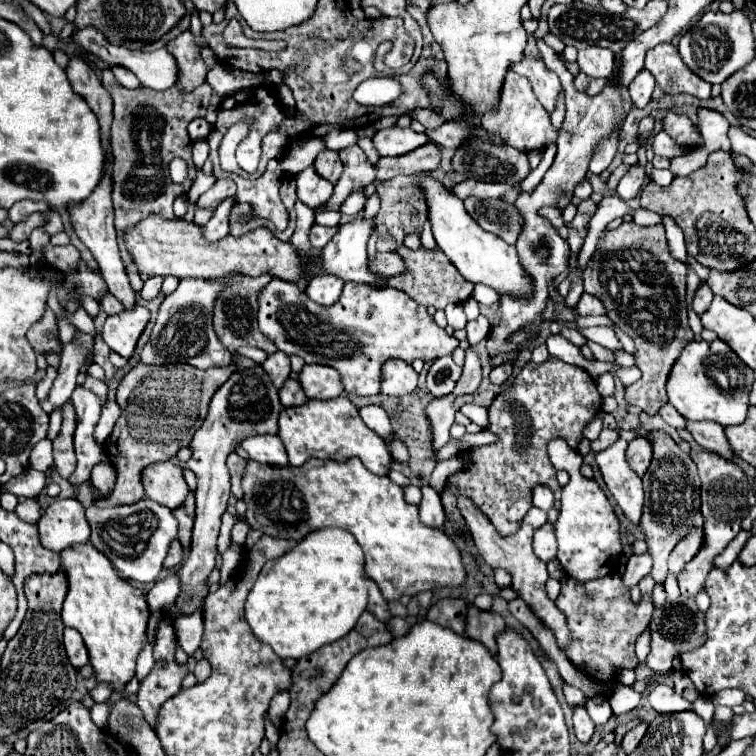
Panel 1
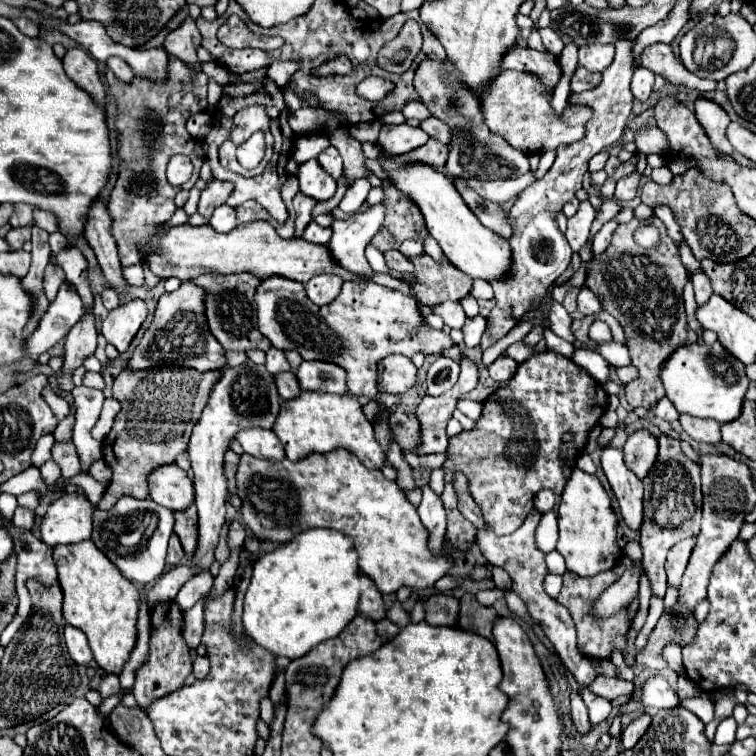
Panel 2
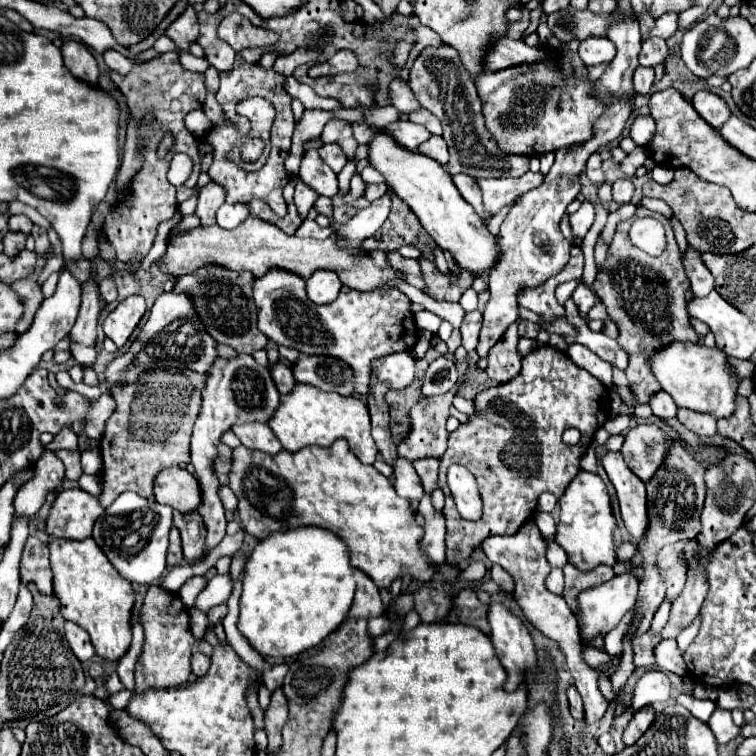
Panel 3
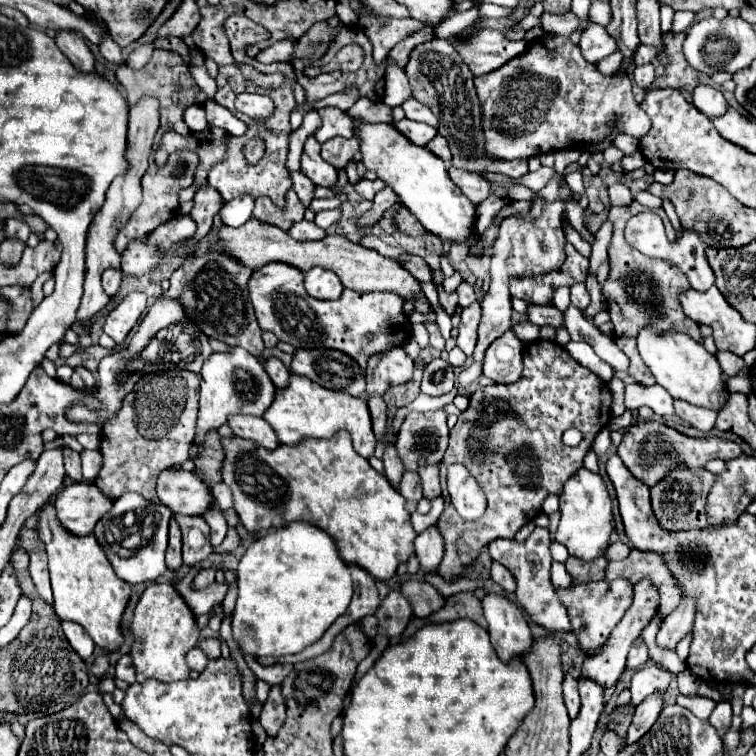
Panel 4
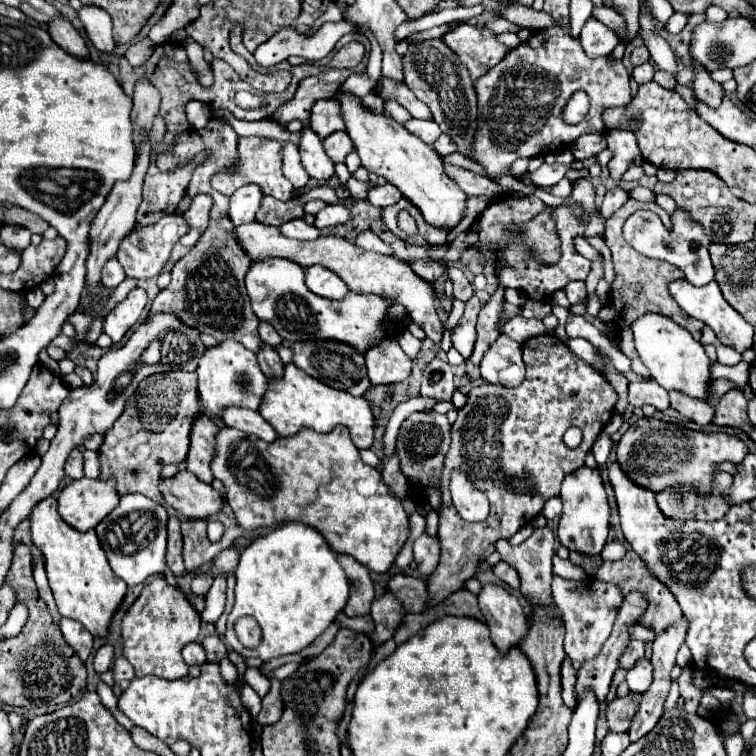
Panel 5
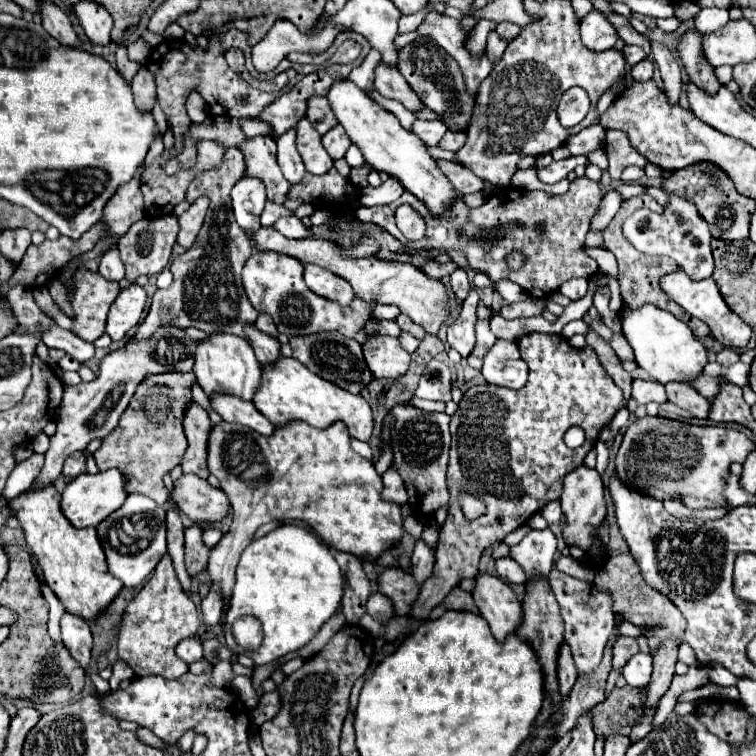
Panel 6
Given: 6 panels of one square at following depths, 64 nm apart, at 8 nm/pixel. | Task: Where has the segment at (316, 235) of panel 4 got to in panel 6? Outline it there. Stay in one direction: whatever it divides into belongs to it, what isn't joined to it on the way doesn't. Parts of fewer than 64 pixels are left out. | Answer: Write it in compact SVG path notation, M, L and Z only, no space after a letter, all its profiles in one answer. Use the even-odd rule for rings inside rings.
M286 216L286 218L278 218L276 224L272 226L276 232L284 234L286 238L306 238L310 234L310 230L294 216Z

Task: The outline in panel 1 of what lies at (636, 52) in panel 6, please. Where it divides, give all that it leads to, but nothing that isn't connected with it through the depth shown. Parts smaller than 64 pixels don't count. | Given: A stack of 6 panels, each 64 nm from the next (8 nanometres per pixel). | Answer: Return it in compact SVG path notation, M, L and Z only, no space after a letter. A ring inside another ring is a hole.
M658 44L656 48L648 50L646 54L646 70L652 72L656 78L656 84L662 86L668 94L692 94L698 98L710 98L712 86L698 78L694 72L684 66L678 48L672 44Z

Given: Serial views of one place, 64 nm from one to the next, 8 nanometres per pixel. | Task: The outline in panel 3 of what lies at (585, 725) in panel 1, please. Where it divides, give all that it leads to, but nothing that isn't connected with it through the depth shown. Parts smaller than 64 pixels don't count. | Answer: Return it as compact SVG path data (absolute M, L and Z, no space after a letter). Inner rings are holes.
M570 684L570 686L568 686L568 690L566 690L566 694L568 694L568 702L570 702L570 714L572 714L572 718L574 718L574 720L582 720L582 718L584 718L584 710L582 710L582 698L580 698L580 694L578 694L576 686L574 686L574 684Z

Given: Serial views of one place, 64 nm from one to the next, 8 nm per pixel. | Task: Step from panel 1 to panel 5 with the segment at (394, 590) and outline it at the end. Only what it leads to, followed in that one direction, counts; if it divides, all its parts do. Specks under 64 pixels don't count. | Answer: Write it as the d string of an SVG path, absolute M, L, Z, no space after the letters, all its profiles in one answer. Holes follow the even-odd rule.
M222 426L210 468L226 486L226 500L242 530L298 520L316 528L334 552L350 554L374 572L386 572L408 538L402 502L384 486L380 472L362 462L344 426L328 434L300 430L292 438L276 438L270 444Z

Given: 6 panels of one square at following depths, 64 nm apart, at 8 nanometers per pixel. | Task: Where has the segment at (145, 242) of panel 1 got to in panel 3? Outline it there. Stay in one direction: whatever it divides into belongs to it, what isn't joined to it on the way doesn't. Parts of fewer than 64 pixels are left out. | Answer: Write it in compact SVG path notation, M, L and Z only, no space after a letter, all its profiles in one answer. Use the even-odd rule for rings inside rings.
M248 216L238 228L232 228L232 230L224 230L214 224L208 228L198 226L184 234L172 234L166 254L160 260L160 266L166 274L184 276L204 266L206 262L220 264L230 270L250 270L254 276L262 276L266 270L274 266L300 274L302 278L310 278L312 272L316 270L332 270L338 274L344 286L354 290L376 290L380 286L390 286L390 280L400 278L400 272L390 264L386 268L376 266L370 252L340 246L340 240L336 238L336 234L332 234L332 238L326 238L326 240L296 238L296 236L284 234L278 226L254 216Z

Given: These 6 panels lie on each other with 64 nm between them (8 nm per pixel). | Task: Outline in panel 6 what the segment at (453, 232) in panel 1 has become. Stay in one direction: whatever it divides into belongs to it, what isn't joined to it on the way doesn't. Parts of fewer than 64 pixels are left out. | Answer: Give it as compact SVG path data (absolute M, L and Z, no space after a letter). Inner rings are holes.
M346 78L336 80L332 84L332 88L328 90L326 98L330 102L330 108L336 116L336 120L344 126L350 140L362 150L366 164L370 164L378 172L384 170L390 176L398 178L400 184L408 192L416 194L420 200L426 202L426 206L430 208L430 212L434 216L438 216L440 212L444 212L452 204L452 200L456 198L452 184L438 170L434 158L426 152L422 140L416 138L416 134L404 130L392 112L384 110L364 90L360 90L354 82L350 82Z

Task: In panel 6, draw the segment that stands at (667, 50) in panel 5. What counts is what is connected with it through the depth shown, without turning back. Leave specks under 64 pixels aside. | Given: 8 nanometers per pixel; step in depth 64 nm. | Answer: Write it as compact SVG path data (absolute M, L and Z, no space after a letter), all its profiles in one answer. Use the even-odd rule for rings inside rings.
M652 42L652 58L658 64L668 102L678 104L678 98L680 98L680 92L682 92L682 70L680 70L678 60L660 42Z

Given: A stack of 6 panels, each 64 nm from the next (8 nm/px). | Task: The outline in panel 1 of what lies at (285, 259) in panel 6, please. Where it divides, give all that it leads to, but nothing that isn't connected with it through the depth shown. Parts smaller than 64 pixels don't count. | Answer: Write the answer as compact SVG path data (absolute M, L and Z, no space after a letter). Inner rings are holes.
M272 278L272 282L258 294L258 326L260 332L270 338L278 350L286 354L296 354L304 358L306 364L324 364L332 366L340 372L342 384L350 396L374 396L380 392L380 368L388 358L402 358L412 362L420 358L424 362L436 360L440 356L448 356L458 340L450 336L446 330L438 328L432 316L424 306L416 304L406 292L396 288L376 288L370 284L354 284L346 282L342 296L332 306L320 306L312 302L304 290L300 290L294 282L284 282Z

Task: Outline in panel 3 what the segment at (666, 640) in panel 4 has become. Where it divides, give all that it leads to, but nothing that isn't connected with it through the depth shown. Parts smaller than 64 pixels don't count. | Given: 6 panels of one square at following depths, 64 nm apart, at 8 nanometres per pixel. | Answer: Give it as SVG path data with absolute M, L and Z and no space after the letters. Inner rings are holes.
M696 568L688 570L686 586L684 586L682 594L674 600L672 610L670 610L670 618L668 618L666 626L662 628L662 632L660 632L662 640L676 638L686 626L692 624L692 620L700 612L700 606L706 598L706 592L708 592L706 578L702 574L696 574Z

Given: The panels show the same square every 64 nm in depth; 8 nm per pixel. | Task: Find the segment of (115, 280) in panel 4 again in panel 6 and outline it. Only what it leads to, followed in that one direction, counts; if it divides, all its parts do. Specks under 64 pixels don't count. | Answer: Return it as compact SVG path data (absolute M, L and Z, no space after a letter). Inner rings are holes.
M110 246L102 256L100 256L100 266L98 272L106 280L122 280L124 278L124 264L120 262L120 254L116 246Z

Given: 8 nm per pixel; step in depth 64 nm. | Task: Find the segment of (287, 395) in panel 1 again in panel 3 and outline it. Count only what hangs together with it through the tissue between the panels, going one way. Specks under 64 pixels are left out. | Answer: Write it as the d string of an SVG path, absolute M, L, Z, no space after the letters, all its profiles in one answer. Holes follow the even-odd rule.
M278 362L278 364L272 364L270 374L272 374L274 382L276 382L278 392L280 392L280 394L288 394L288 392L292 390L292 386L296 384L296 380L294 380L292 370L290 370L288 366L284 366L284 368L278 368L278 366L284 366L284 364L280 364L280 362Z

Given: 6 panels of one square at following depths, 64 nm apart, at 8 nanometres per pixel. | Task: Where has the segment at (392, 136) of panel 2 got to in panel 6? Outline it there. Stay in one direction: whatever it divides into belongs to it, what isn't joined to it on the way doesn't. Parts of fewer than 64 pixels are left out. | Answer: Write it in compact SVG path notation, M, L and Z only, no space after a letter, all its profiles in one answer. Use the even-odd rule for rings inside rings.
M416 120L414 126L412 126L414 134L420 136L420 140L428 146L438 146L440 138L444 136L444 132L448 130L440 120L434 120L434 122L422 122L422 120Z

